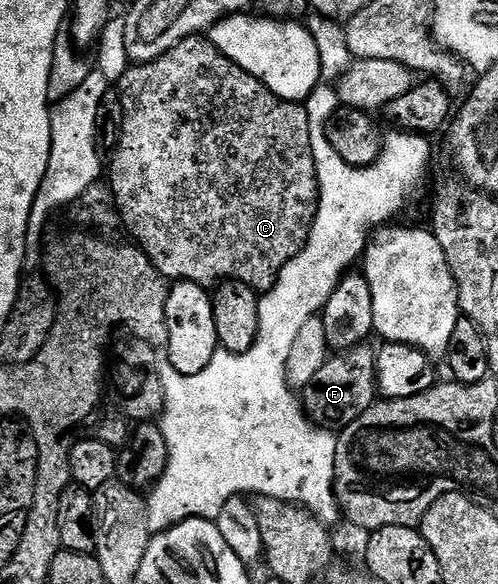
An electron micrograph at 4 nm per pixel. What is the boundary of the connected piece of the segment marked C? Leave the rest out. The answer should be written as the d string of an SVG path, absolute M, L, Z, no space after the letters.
M190 35L153 61L128 66L117 82L117 90L123 106L123 132L119 147L109 159L109 188L122 226L131 230L132 237L136 239L132 240L139 250L146 253L151 264L168 281L215 285L220 281L236 279L257 293L269 290L277 281L283 266L297 257L297 253L301 253L307 244L319 208L319 174L315 168L317 156L311 148L311 119L303 108L306 106L302 102L290 103L287 99L279 99L264 83L257 81L257 77L245 73L245 69L229 61L225 53L213 46L210 38L199 35Z

